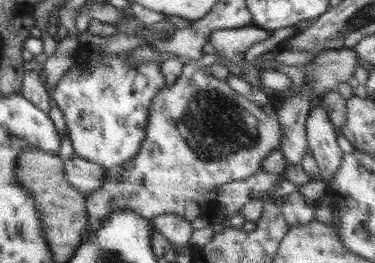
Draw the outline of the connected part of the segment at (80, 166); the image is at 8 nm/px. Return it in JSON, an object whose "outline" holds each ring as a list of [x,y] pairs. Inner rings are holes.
{"outline":[[[77,155],[64,161],[64,176],[77,191],[86,196],[99,190],[106,178],[107,170],[102,165],[93,163]]]}

